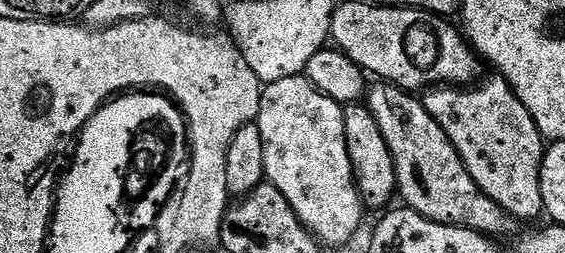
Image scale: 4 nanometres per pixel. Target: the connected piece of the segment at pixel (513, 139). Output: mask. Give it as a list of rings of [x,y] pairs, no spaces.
[[[500,76],[492,77],[468,88],[444,85],[430,89],[423,101],[439,128],[447,132],[467,172],[471,172],[471,180],[475,180],[475,184],[479,184],[499,208],[525,223],[542,217],[545,208],[541,191],[541,160],[547,146],[531,112],[523,108],[509,82]]]

